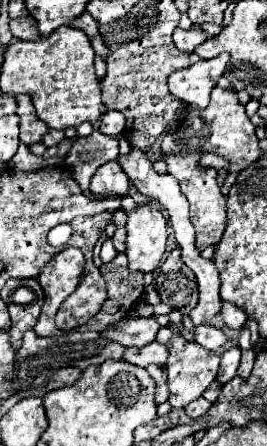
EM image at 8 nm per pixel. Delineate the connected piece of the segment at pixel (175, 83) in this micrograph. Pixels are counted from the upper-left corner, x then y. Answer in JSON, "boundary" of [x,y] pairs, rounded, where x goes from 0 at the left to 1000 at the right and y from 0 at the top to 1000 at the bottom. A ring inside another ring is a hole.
{"boundary":[[[824,121],[787,135],[734,135],[719,148],[659,157],[629,175],[637,211],[652,211],[682,229],[772,242],[787,229],[794,197],[846,157],[854,130],[854,121]]]}

